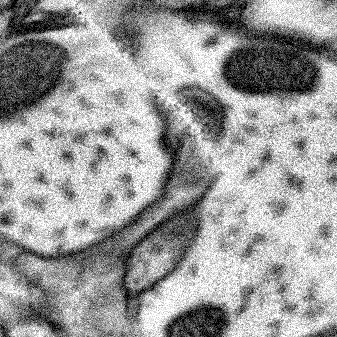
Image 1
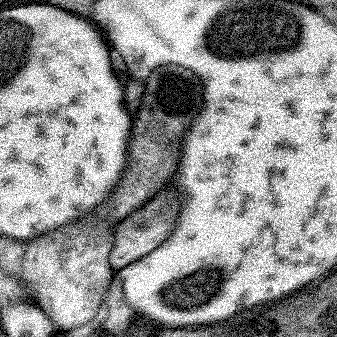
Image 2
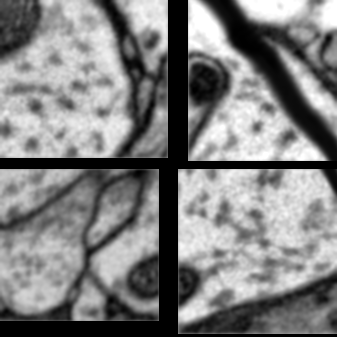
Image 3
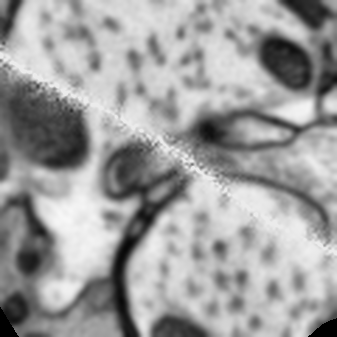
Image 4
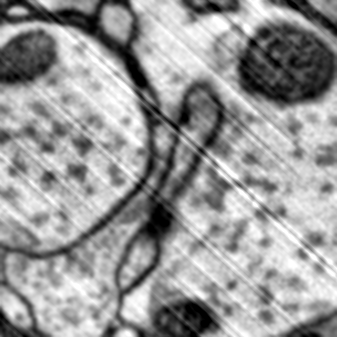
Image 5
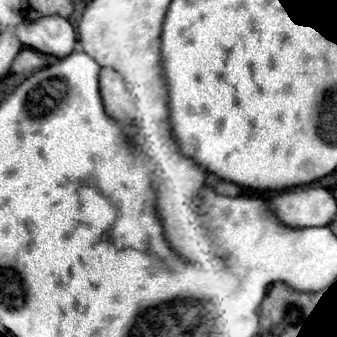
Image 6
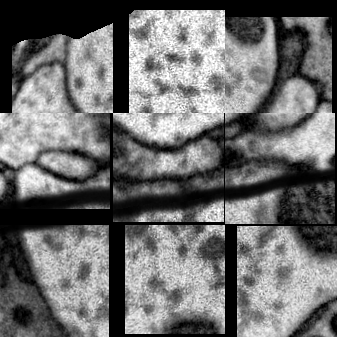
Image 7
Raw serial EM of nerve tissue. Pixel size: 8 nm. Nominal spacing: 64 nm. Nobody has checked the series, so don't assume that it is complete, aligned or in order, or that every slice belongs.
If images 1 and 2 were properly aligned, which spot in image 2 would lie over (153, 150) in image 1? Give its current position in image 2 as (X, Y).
(114, 111)

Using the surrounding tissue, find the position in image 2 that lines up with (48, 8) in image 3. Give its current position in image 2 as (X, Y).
(40, 29)

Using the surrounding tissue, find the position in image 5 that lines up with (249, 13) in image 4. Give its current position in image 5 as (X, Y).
(242, 315)

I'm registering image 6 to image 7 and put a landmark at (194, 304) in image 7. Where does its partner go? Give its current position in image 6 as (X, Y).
(35, 269)

